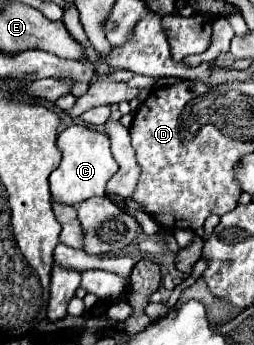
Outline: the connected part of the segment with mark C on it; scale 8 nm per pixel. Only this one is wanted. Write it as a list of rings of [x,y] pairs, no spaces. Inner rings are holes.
[[[71,125],[59,133],[57,141],[59,141],[57,145],[61,145],[63,159],[49,177],[53,199],[61,201],[61,203],[77,205],[83,199],[89,199],[95,195],[105,195],[105,183],[119,167],[109,149],[109,145],[111,145],[109,135],[89,129],[85,125]]]

